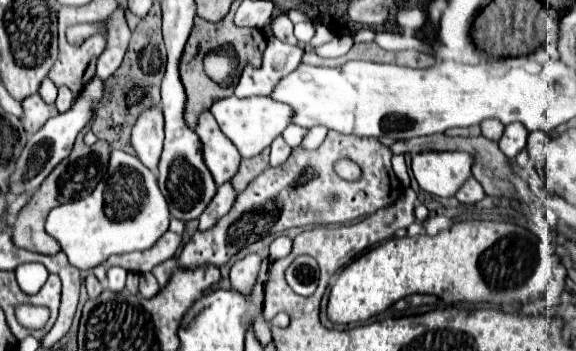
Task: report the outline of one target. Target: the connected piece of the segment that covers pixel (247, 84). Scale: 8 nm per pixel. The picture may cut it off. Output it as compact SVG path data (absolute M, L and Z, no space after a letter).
M270 38L264 58L262 58L262 66L254 68L254 66L246 66L240 82L234 90L234 96L238 98L250 98L250 96L268 96L274 92L276 84L288 76L290 72L294 72L300 64L302 58L302 50L290 44L280 42L278 38Z

